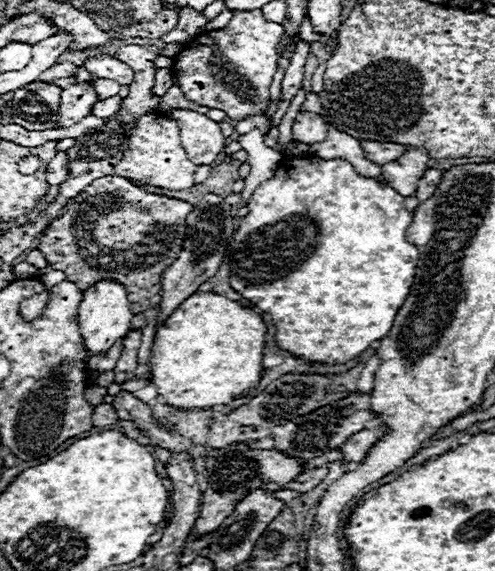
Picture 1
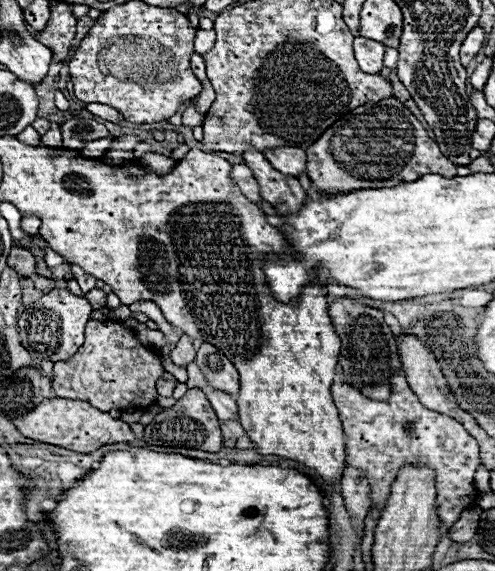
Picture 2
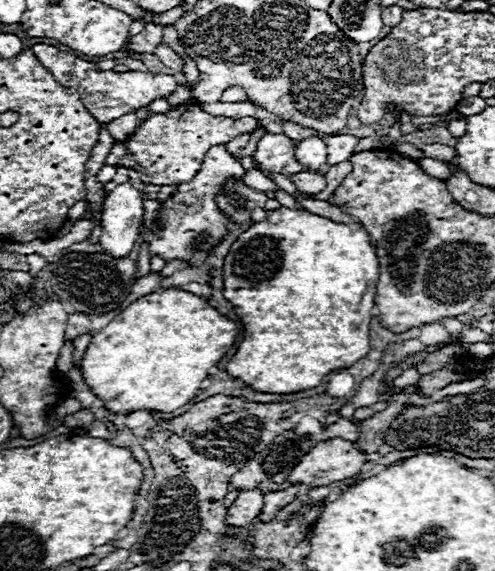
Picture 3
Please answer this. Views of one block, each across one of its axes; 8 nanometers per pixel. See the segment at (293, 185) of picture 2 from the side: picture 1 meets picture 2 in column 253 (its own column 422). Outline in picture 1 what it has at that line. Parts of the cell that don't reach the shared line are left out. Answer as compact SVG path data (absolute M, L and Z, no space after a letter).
M406 146L406 152L398 160L382 166L382 176L390 182L392 188L396 188L396 192L402 192L402 196L414 196L416 182L428 168L428 160L430 156L424 148Z

